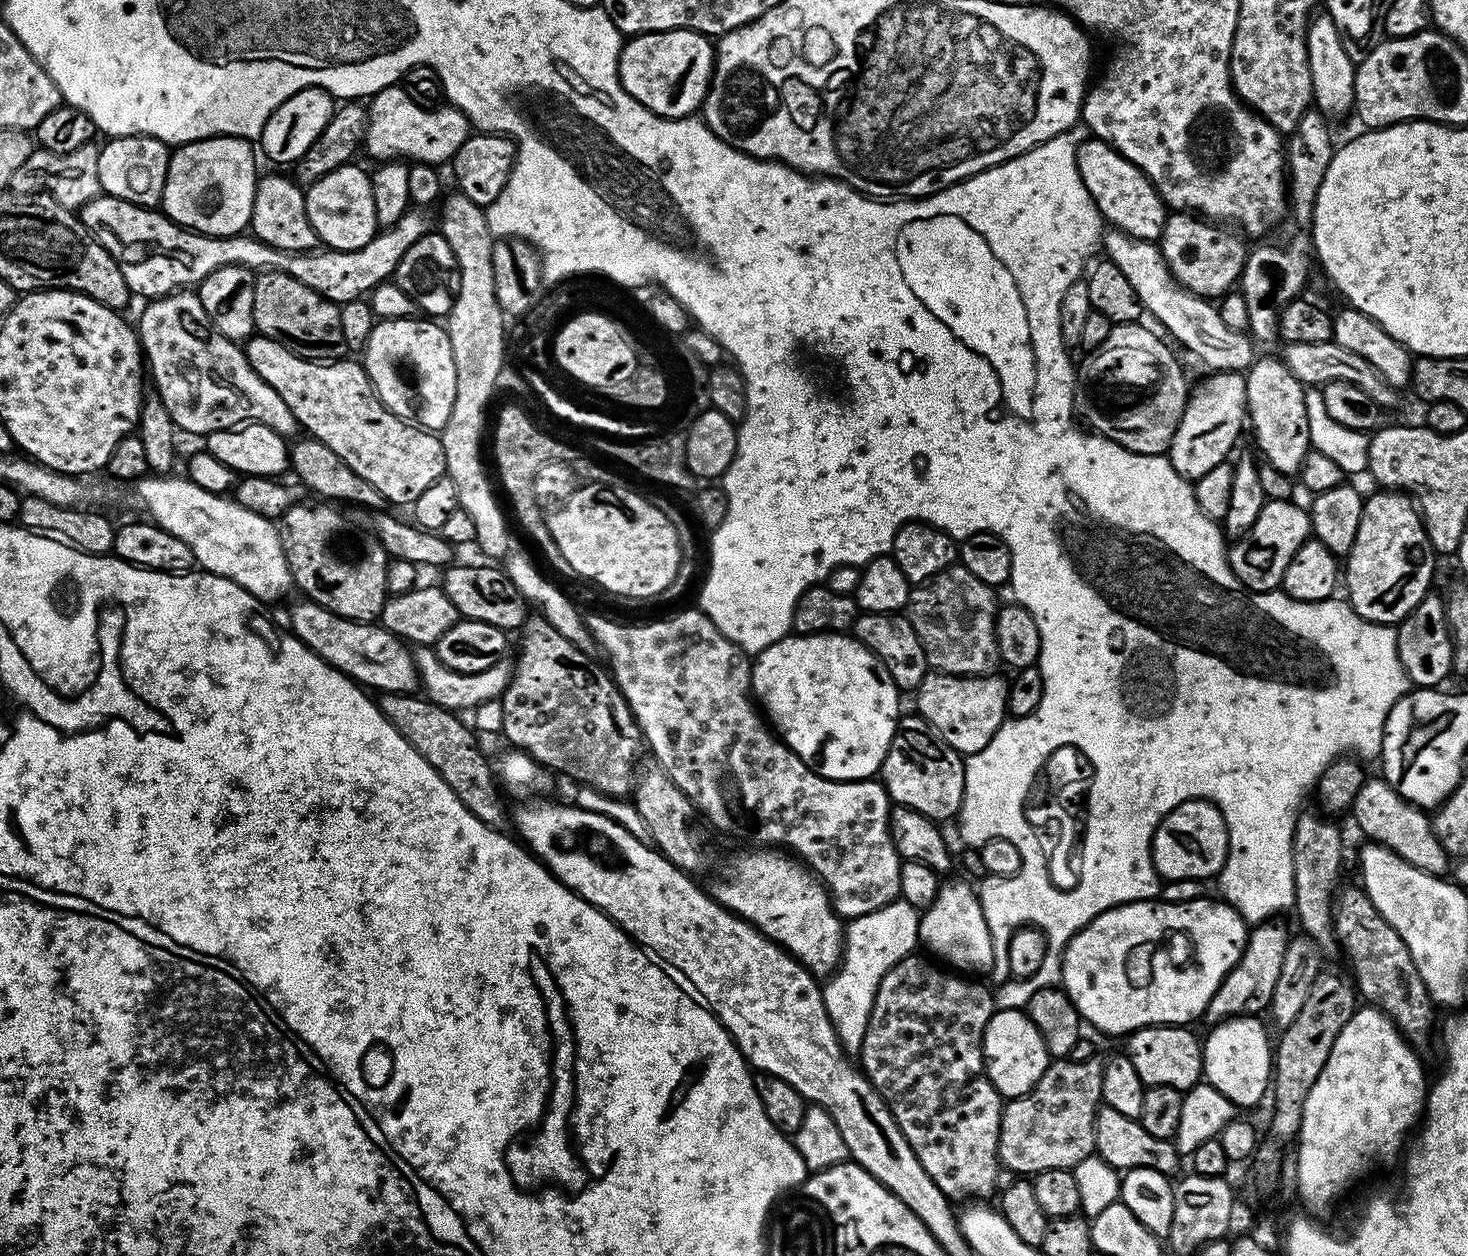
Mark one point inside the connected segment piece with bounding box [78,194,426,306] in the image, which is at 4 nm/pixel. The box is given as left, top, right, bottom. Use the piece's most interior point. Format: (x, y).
(157, 257)

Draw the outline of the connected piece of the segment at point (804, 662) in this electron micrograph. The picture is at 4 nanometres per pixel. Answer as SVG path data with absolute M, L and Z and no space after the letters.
M817 632L815 636L789 634L755 653L751 695L770 721L775 735L783 740L787 748L794 750L806 766L827 780L875 777L902 716L902 692L890 678L886 666L882 666L877 656L855 636L839 632Z

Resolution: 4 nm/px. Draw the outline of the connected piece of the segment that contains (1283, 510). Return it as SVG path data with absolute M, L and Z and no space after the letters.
M1290 498L1265 499L1262 514L1258 514L1258 518L1247 525L1248 533L1233 548L1231 545L1227 549L1228 564L1236 577L1244 583L1245 588L1252 592L1268 592L1281 587L1291 560L1309 539L1308 516L1306 509L1295 504Z

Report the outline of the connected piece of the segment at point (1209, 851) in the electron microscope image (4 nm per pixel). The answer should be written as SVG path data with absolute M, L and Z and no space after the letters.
M1204 802L1180 804L1156 828L1152 839L1152 864L1165 881L1202 880L1223 873L1228 857L1226 822L1218 814L1211 814Z

